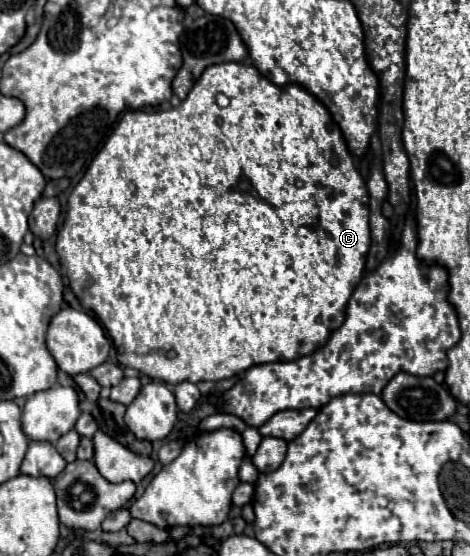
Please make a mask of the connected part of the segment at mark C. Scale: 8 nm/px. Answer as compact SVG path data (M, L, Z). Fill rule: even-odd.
M220 63L220 65L212 65L208 67L200 79L194 83L192 91L188 93L188 97L178 105L172 107L168 111L128 111L122 115L122 119L118 121L116 129L112 131L112 135L108 137L106 145L98 151L98 155L94 157L94 161L90 163L90 167L86 169L82 181L78 181L78 185L74 187L74 191L68 197L68 215L64 225L57 232L56 253L60 257L61 273L67 277L68 285L74 295L78 297L80 305L88 311L92 311L98 321L106 327L108 335L114 341L116 347L116 357L124 367L134 367L136 371L148 375L150 379L158 379L164 383L172 383L178 385L182 381L220 381L220 379L228 379L234 377L246 369L250 369L252 365L262 365L262 363L274 363L274 361L292 361L294 357L302 357L306 353L312 353L314 349L318 349L318 345L326 343L326 337L330 337L330 333L334 329L338 329L338 325L342 325L342 317L344 317L344 309L346 309L346 301L350 299L350 293L354 291L354 287L358 285L360 277L362 277L362 269L366 263L366 255L370 249L370 227L368 227L368 189L364 179L360 177L360 173L354 167L354 157L348 151L346 139L342 135L342 131L338 129L338 125L332 121L328 109L306 89L302 89L300 85L284 85L278 87L272 81L268 81L264 75L260 75L260 71L256 67L248 67L242 63ZM224 93L230 99L230 105L226 109L216 105L216 95Z

